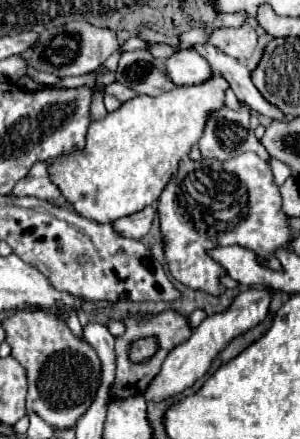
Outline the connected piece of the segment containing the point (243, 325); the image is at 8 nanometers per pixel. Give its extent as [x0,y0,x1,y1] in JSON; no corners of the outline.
[145,289,269,401]

